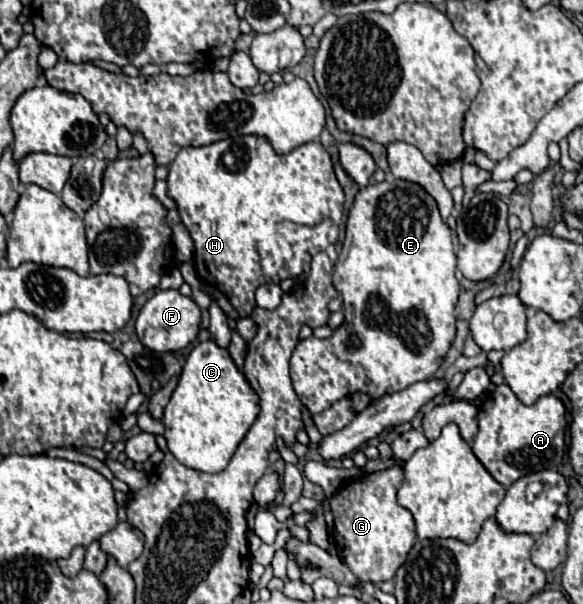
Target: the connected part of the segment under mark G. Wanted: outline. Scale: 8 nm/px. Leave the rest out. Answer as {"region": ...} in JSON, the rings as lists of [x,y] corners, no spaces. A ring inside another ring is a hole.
{"region":[[[402,467],[360,475],[348,481],[330,499],[330,509],[334,515],[334,535],[332,535],[334,545],[338,549],[338,555],[346,561],[350,571],[360,581],[370,583],[390,581],[396,569],[406,561],[416,541],[412,513],[400,507],[396,501],[400,481],[402,481]]]}

